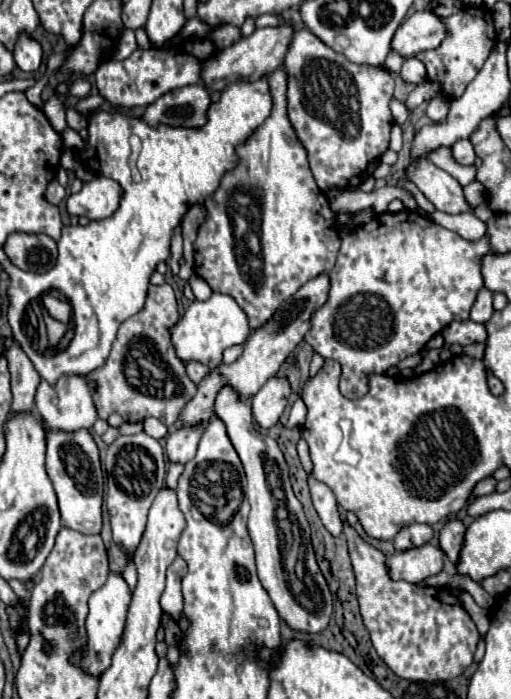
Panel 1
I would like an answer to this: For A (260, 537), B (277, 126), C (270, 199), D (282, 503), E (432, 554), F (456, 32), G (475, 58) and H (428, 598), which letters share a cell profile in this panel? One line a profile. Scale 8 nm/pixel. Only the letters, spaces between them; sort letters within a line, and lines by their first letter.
A D
B C
E
F G
H

